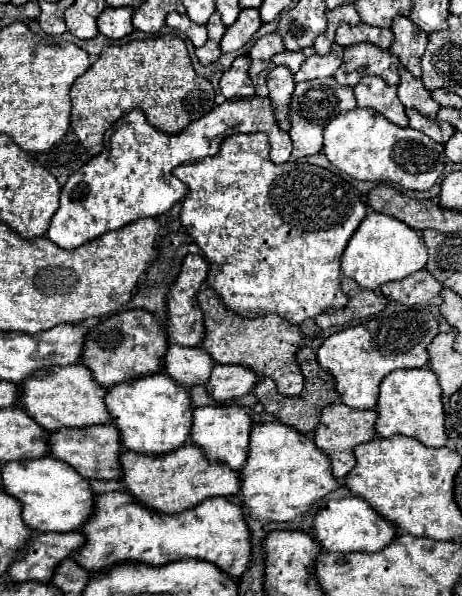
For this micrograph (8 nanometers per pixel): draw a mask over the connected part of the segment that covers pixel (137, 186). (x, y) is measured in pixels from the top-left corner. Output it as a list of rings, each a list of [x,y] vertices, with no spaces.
[[[262,96],[228,100],[200,120],[192,122],[184,132],[176,136],[164,134],[150,126],[142,110],[124,114],[112,128],[110,148],[84,164],[64,184],[60,192],[60,208],[52,216],[46,238],[64,250],[72,250],[84,242],[94,240],[94,236],[118,230],[138,218],[160,216],[168,212],[188,192],[186,184],[174,178],[172,170],[186,160],[216,156],[223,140],[236,132],[266,132],[272,144],[270,158],[274,164],[288,162],[292,154],[292,140],[288,132],[278,128],[272,100]]]

